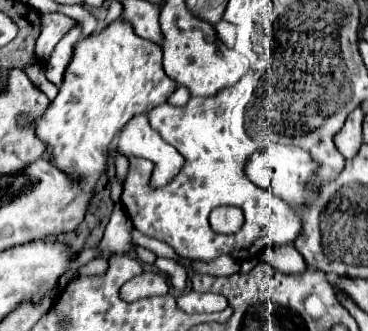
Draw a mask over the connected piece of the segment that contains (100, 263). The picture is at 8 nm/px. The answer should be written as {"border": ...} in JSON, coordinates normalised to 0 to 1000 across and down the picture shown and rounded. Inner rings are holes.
{"border":[[[266,770],[266,776],[250,782],[239,801],[223,801],[223,807],[212,813],[212,825],[217,825],[217,831],[266,831],[266,825],[283,825],[288,807],[293,807],[288,789],[293,789],[293,782],[288,782],[283,770]]]}

